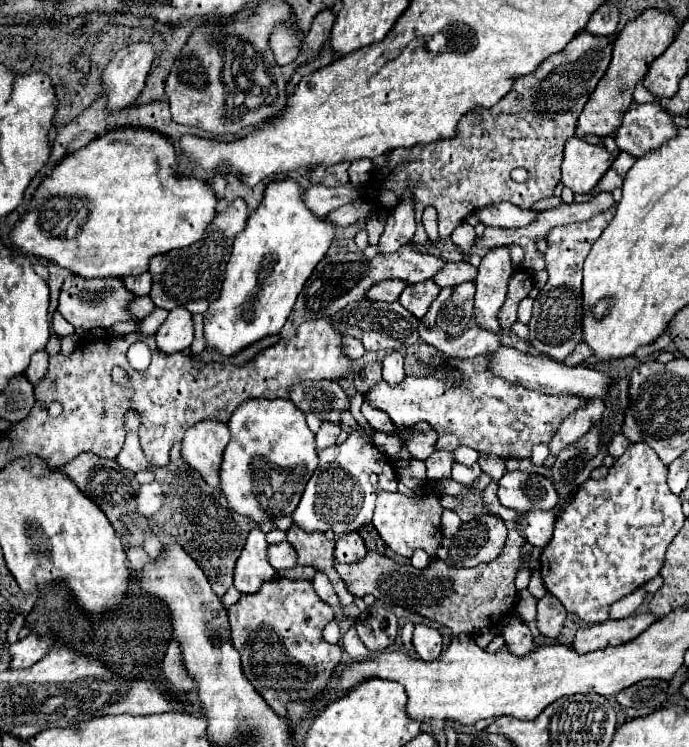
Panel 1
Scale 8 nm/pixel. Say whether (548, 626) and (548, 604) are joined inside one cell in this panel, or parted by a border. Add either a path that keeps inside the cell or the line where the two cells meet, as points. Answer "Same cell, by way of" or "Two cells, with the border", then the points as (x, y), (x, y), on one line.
Same cell, by way of (545, 625)

